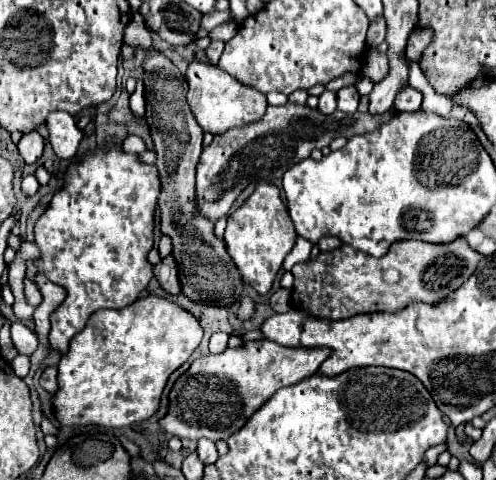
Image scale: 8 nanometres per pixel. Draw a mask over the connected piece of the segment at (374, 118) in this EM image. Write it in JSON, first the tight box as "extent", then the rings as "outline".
{"extent":[197,101,391,223],"outline":[[[291,101],[283,107],[267,107],[267,113],[259,121],[219,133],[215,135],[213,143],[203,149],[197,165],[199,211],[217,223],[221,215],[229,213],[237,195],[251,181],[277,181],[295,163],[307,159],[313,149],[327,147],[335,137],[369,133],[383,121],[391,119],[391,115],[391,111],[387,111],[387,115],[343,115],[341,111],[335,111],[333,115],[319,115],[317,109],[309,109],[307,105],[297,105]]]}

